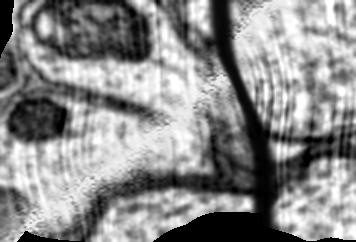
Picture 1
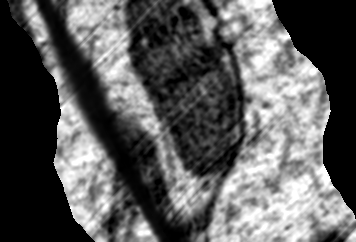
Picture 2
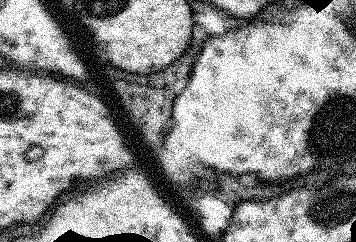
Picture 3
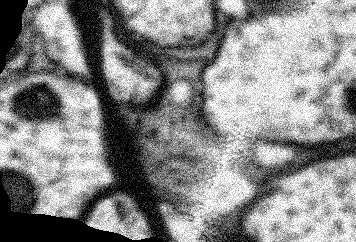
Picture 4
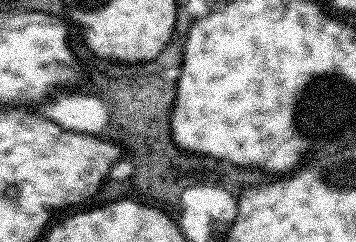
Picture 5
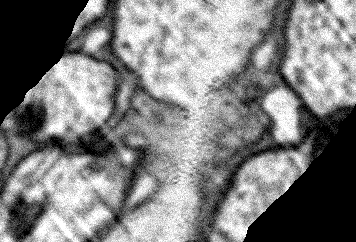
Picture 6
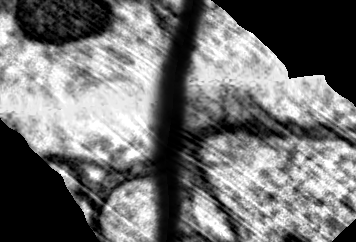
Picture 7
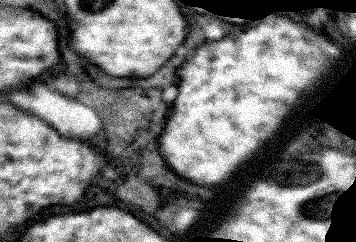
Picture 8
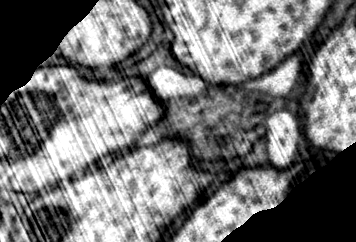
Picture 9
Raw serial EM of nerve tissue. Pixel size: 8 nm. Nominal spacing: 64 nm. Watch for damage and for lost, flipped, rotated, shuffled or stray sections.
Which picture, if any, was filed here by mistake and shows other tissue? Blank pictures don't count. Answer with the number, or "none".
2

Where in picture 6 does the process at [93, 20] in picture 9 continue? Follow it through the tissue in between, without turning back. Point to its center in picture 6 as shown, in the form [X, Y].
[68, 96]

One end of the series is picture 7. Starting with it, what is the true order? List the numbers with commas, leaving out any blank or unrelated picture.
7, 8, 5, 3, 6, 4, 9, 1

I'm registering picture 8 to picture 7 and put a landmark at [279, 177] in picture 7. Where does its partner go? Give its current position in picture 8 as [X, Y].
[17, 179]

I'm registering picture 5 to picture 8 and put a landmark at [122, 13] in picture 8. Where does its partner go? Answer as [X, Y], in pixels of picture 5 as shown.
[115, 5]

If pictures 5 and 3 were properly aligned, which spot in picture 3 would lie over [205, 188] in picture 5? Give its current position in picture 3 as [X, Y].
[194, 194]

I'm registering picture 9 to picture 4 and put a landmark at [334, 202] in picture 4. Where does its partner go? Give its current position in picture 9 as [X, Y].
[352, 78]

